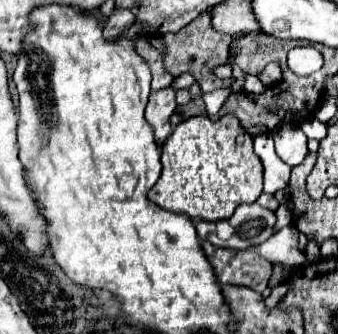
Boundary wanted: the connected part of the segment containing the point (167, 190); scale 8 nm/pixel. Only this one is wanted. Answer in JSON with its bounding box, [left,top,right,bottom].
[148,116,262,220]

